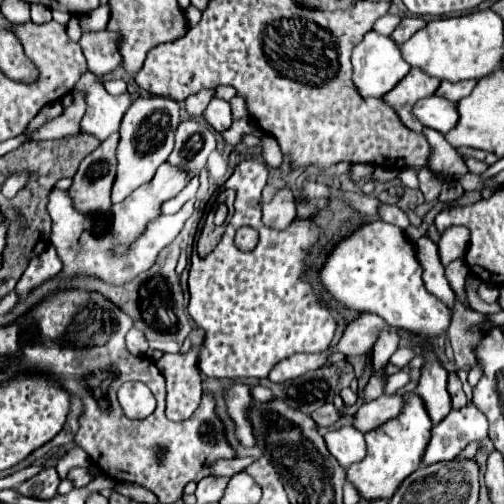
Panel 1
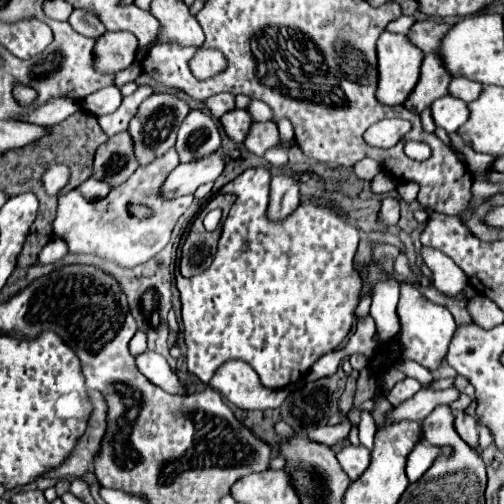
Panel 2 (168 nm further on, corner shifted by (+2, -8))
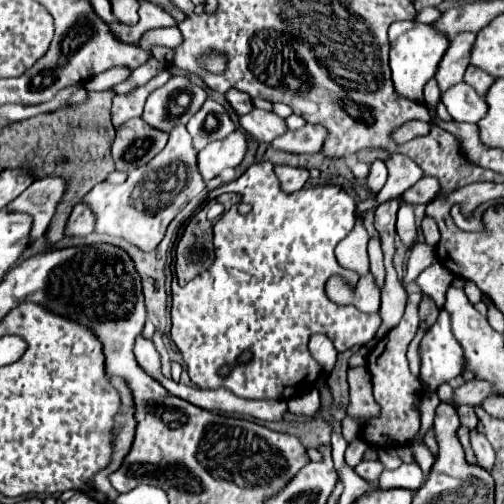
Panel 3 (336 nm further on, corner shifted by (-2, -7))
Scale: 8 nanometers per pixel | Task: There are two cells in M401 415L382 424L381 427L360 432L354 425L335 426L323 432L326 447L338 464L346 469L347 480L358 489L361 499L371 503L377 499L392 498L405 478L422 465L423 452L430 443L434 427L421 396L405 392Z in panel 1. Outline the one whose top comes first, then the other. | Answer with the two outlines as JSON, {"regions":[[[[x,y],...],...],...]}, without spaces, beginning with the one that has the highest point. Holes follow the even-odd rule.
{"regions":[[[[405,392],[401,415],[382,424],[381,427],[364,433],[366,456],[346,469],[347,480],[358,489],[361,499],[371,503],[377,499],[392,498],[396,489],[405,478],[422,465],[423,452],[430,443],[431,430],[434,427],[421,396],[414,392]]],[[[354,425],[335,426],[323,432],[326,447],[342,468],[348,469],[366,456],[364,433]]]]}

